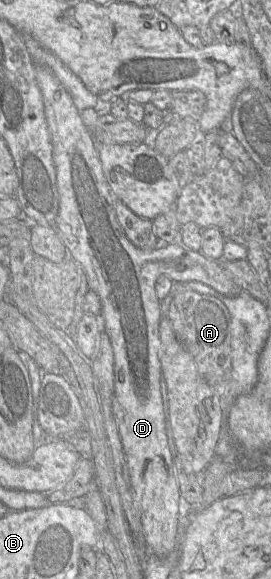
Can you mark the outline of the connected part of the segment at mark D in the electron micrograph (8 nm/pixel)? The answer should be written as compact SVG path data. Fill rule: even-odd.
M36 66L35 71L36 81L43 97L56 169L59 209L55 228L68 250L69 258L73 259L82 269L89 290L94 291L100 299L102 329L108 335L114 353L113 413L127 458L133 487L133 499L141 512L143 545L146 544L158 557L166 557L172 552L176 542L181 493L168 443L160 390L162 370L159 324L162 312L155 284L159 276L166 275L175 283L202 282L227 297L236 296L244 290L234 282L230 273L221 266L220 261L209 259L200 251L193 251L185 247L180 241L159 245L150 251L141 250L129 241L116 216L118 198L111 191L105 179L97 143L90 130L83 123L81 112L73 103L71 95L53 73L41 66Z

